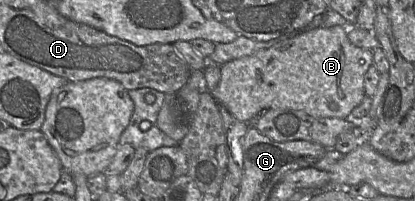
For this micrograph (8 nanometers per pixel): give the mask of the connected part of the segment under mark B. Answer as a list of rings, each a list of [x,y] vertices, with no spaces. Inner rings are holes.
[[[321,26],[314,28],[303,33],[298,34],[297,36],[282,41],[270,48],[260,50],[259,52],[245,56],[242,58],[234,59],[229,62],[226,62],[220,66],[220,81],[218,85],[210,91],[213,98],[224,106],[236,119],[241,122],[250,123],[254,121],[261,113],[274,108],[281,109],[292,109],[296,111],[302,111],[307,115],[312,117],[331,117],[331,118],[351,118],[351,112],[356,108],[366,96],[364,89],[364,76],[373,64],[373,52],[371,49],[365,49],[355,46],[350,42],[347,36],[347,29],[344,26],[332,26],[325,27]]]

